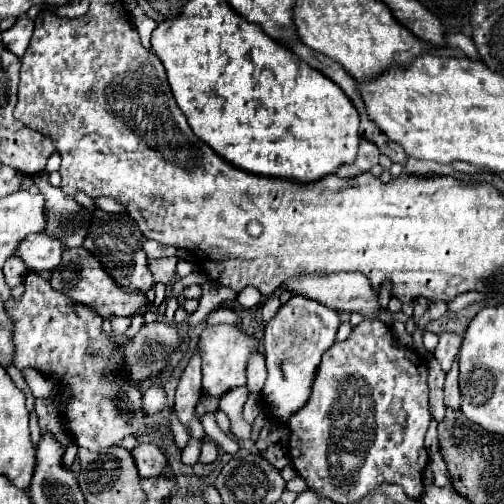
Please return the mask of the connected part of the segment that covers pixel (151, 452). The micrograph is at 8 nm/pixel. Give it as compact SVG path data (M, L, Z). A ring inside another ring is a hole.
M140 444L138 448L132 450L132 456L136 460L138 472L144 478L170 474L170 464L166 462L164 452L158 446L154 446L154 444Z

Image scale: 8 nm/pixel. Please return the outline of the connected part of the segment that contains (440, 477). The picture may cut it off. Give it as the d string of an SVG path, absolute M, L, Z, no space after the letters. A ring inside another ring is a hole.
M440 452L429 455L428 466L433 472L433 484L435 486L442 487L450 483L450 476Z

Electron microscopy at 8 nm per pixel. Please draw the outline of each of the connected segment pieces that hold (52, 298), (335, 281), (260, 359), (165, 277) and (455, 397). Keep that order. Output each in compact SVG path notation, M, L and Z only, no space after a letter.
M28 270L24 286L26 292L20 300L6 300L6 314L14 326L14 366L32 366L58 384L66 396L62 420L72 442L96 452L116 446L126 436L146 436L148 414L142 410L142 386L126 382L126 374L120 376L118 370L114 378L102 378L110 366L110 350L114 350L114 364L118 364L118 342L102 332L102 318L88 306L78 306L66 294L58 294L36 270Z
M340 272L340 274L310 274L310 276L288 280L284 284L284 288L294 292L294 294L302 294L306 298L314 298L314 300L322 302L324 306L332 308L332 310L358 312L366 320L380 320L380 314L384 312L384 308L378 302L378 292L372 290L370 280L364 274L358 274L358 272L352 272L352 274L346 274L346 272Z
M258 352L250 362L248 362L248 390L262 390L264 380L266 380L266 364L262 352Z
M174 256L148 260L148 266L150 266L150 272L154 274L154 280L162 282L162 284L168 284L170 280L180 280L176 274L176 264L178 264L178 258L174 258Z
M454 360L450 372L446 374L444 404L450 408L460 408L460 390L458 390L458 360Z

